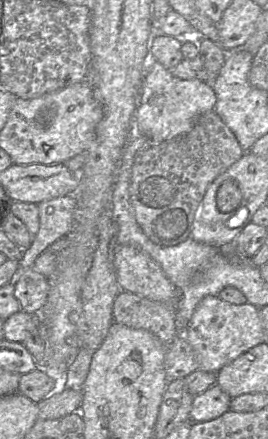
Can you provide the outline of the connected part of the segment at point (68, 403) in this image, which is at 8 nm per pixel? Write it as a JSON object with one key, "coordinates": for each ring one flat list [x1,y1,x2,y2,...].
{"coordinates":[[64,389,60,393,49,395,38,403,40,420,63,418,79,411,82,402,82,390]]}

